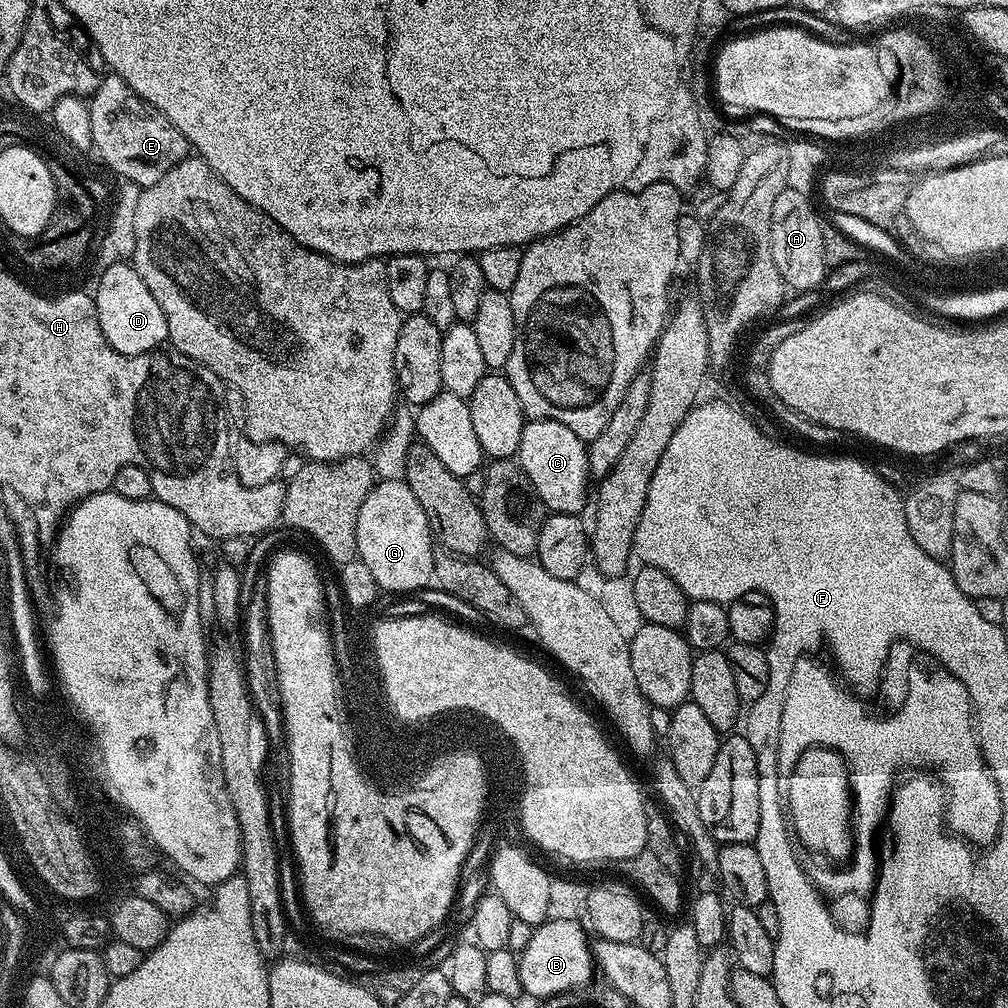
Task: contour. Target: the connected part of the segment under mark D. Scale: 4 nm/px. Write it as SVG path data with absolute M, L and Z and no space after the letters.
M119 262L108 267L101 283L102 317L104 337L114 349L127 356L143 356L145 352L155 352L168 339L166 318L162 314L162 306L154 302L154 294L146 290L146 282L138 274L131 263Z

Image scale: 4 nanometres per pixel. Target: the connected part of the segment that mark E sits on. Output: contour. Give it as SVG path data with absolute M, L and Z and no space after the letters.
M108 74L98 90L93 92L88 105L92 147L109 164L120 180L138 184L141 189L154 186L166 170L182 162L190 154L190 145L178 129L154 106L150 106L122 77Z

